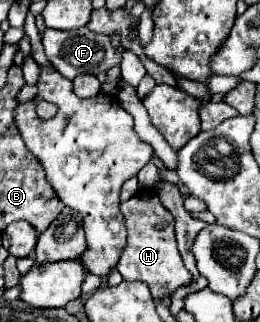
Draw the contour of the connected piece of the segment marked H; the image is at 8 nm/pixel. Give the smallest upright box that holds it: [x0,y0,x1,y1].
[117,190,193,298]

